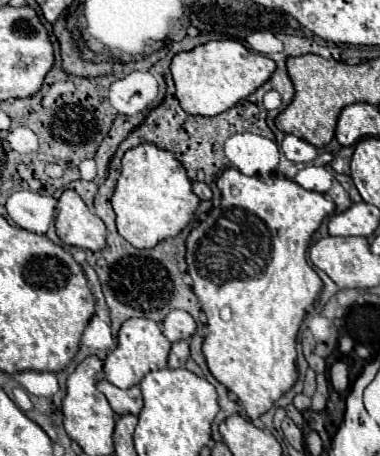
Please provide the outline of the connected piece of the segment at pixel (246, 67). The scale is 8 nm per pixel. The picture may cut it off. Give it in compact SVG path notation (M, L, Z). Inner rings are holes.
M209 41L195 47L189 53L177 53L171 61L171 73L177 87L177 99L185 113L215 117L241 99L249 97L257 87L261 87L275 71L275 61L267 55L253 53L237 41Z

